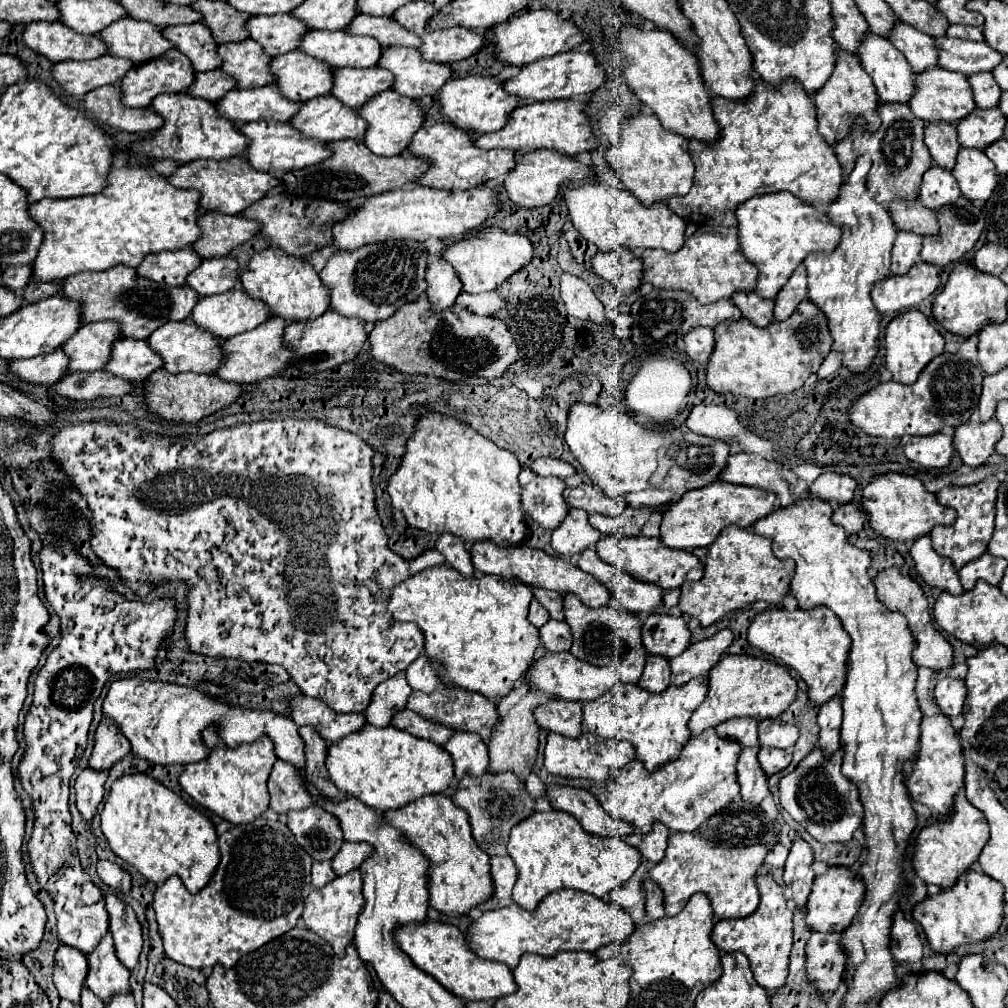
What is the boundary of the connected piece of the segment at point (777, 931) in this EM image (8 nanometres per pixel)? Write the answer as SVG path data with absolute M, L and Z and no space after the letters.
M767 874L757 876L757 888L761 892L761 904L753 916L739 920L721 920L715 924L711 940L721 952L743 952L751 964L753 976L759 986L769 994L781 990L787 982L789 954L793 944L793 912L787 908L781 886Z

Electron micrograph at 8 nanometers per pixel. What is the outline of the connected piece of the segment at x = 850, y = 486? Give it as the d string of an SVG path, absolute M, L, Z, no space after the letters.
M823 472L811 484L811 492L815 492L815 496L821 500L835 500L841 506L841 504L847 504L853 500L855 486L857 484L851 476L835 474L835 472Z

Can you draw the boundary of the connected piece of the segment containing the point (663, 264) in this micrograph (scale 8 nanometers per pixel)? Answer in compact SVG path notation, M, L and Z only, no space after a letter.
M713 226L709 232L697 230L685 246L671 254L663 250L643 250L643 282L665 290L685 290L701 304L729 300L735 292L751 292L757 284L757 268L743 256L737 228Z

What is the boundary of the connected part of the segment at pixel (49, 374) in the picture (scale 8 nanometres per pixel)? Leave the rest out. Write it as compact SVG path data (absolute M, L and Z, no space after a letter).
M59 348L51 354L35 356L31 360L13 360L11 372L15 372L19 378L27 382L53 386L69 372L69 360L67 354Z

